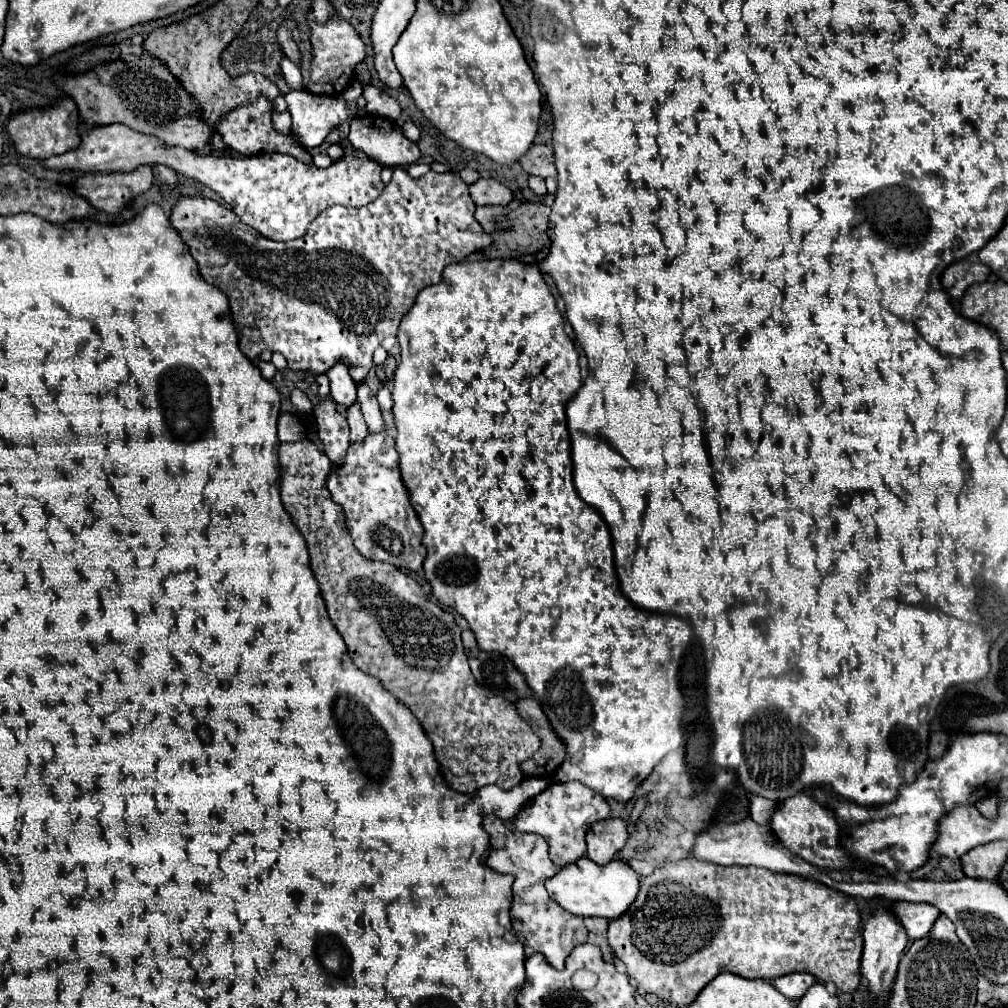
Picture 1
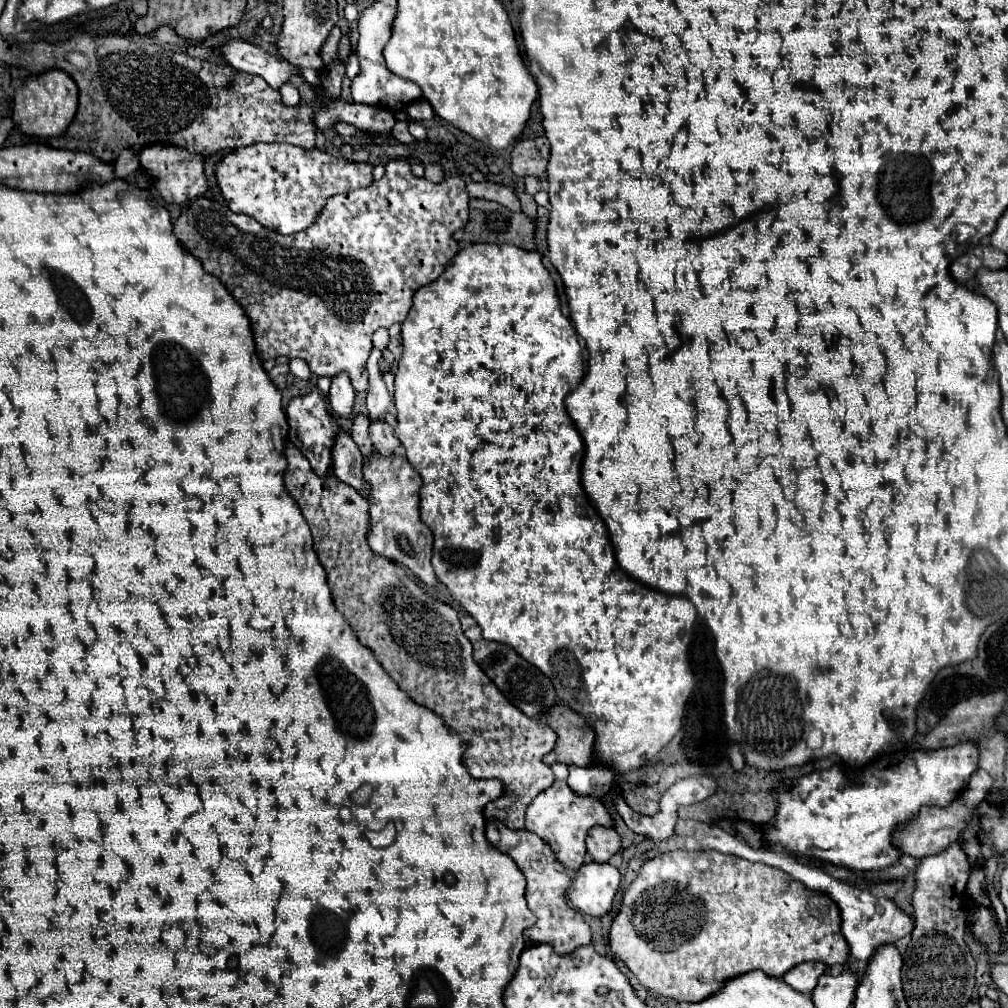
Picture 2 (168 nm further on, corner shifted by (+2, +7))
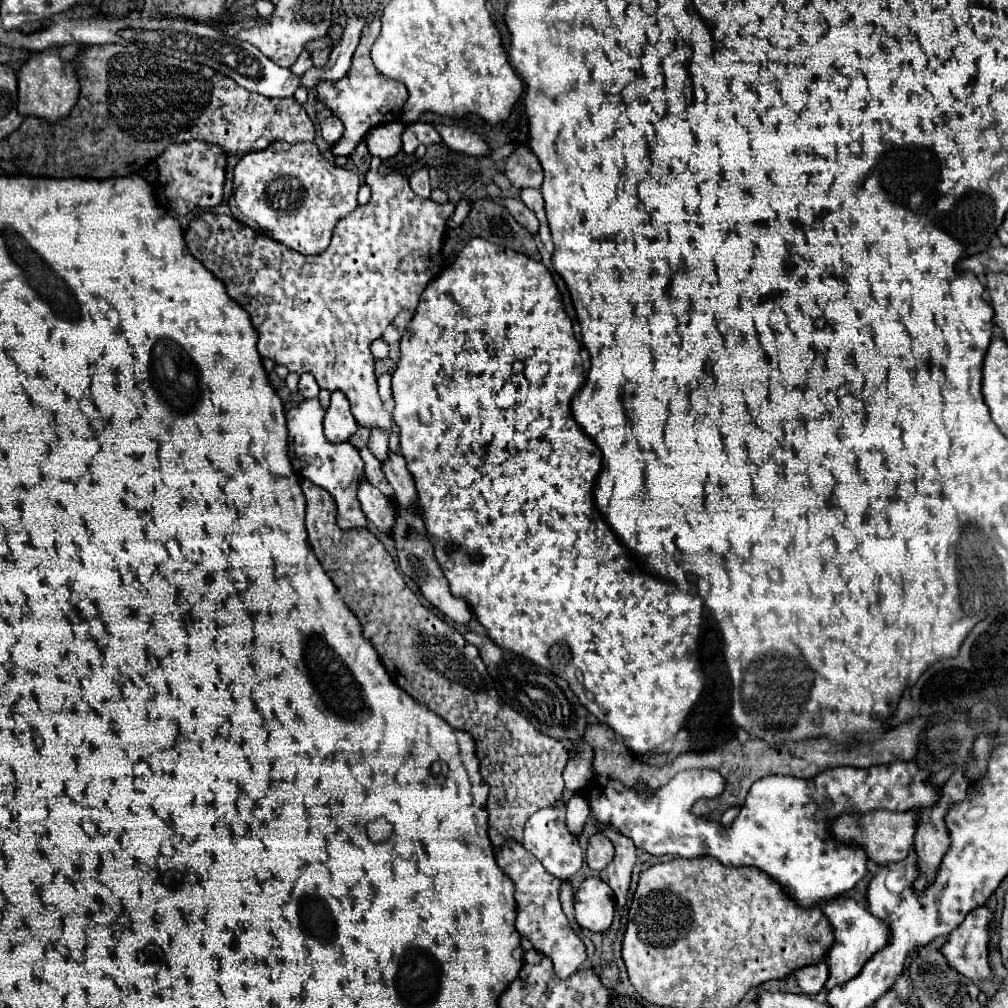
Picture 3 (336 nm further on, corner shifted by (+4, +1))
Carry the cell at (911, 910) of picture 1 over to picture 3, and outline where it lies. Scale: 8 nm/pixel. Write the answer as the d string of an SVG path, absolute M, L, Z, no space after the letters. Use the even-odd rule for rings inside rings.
M839 897L839 899L833 899L829 903L823 903L821 911L829 919L829 923L833 927L833 933L835 933L835 943L831 947L831 959L827 957L829 979L825 983L825 989L829 991L829 989L853 979L855 975L859 975L863 965L877 951L881 951L881 947L885 947L885 943L889 943L889 927L885 927L885 923L877 921L877 917L869 915L869 911L865 907L857 905L849 897Z

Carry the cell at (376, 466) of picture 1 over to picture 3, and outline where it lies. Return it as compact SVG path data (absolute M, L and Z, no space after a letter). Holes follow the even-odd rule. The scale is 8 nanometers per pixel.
M401 509L401 511L397 511L395 519L397 521L395 521L395 529L393 529L391 537L393 537L395 547L397 547L401 571L419 585L423 597L435 609L439 609L447 619L451 619L451 621L455 621L459 625L467 625L473 619L473 611L469 609L469 603L465 599L455 597L449 591L449 583L447 583L447 579L445 579L445 575L443 575L435 555L433 555L433 545L427 539L427 529L425 529L425 523L423 523L421 515L417 515L417 509Z

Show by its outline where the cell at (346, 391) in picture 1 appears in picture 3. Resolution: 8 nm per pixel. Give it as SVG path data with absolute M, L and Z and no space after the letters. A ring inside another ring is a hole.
M341 391L331 393L331 405L325 413L325 437L331 443L349 441L349 437L357 431L357 423L349 411L349 401Z

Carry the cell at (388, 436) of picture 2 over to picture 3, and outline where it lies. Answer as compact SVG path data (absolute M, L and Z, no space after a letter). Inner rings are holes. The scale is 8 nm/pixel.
M389 453L389 461L383 463L383 471L395 489L395 501L399 507L417 507L417 489L413 475L405 467L405 459L397 453Z

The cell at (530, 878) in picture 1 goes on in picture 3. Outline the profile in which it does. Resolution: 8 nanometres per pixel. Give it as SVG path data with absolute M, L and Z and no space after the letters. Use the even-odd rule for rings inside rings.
M511 839L501 847L497 853L497 865L511 877L515 885L515 901L517 901L517 931L521 937L529 939L533 947L551 959L553 971L559 979L567 979L573 975L587 959L585 945L573 931L569 919L565 917L561 903L559 903L559 885L561 879L553 877L545 871L545 867L537 861L535 855L523 849L523 845L513 843Z

